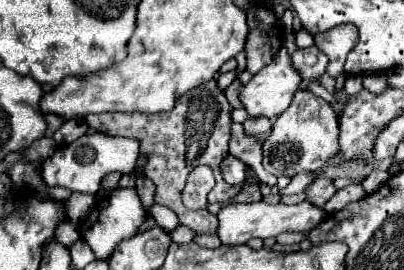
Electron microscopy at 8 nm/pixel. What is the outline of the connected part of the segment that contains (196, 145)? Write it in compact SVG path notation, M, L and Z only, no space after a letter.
M210 79L204 85L198 85L190 93L184 93L176 107L170 113L102 113L102 115L88 115L84 121L94 131L108 131L110 135L120 137L134 137L140 139L140 151L148 153L148 163L144 167L144 173L152 183L156 185L156 203L172 209L178 215L180 225L190 227L198 235L216 235L218 219L212 213L202 211L190 211L182 205L182 189L186 185L188 173L198 165L210 165L216 175L216 187L210 191L208 201L210 203L224 203L232 197L236 197L242 185L226 185L226 181L220 175L220 161L228 153L228 139L230 139L230 103L224 97L224 91L216 87L216 81Z

